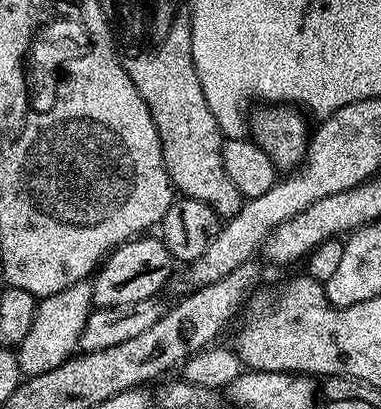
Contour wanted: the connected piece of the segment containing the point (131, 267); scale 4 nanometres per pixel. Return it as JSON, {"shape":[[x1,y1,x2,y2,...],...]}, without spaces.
{"shape":[[137,236,122,243,106,258,92,282,92,300,97,307,138,304,138,300,157,297,172,274,174,259,159,237]]}

